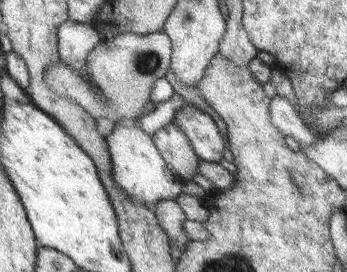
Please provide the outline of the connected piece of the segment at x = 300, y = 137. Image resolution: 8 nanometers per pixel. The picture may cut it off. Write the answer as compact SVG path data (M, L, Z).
M275 96L270 103L273 122L287 137L293 137L300 147L309 147L319 140L319 136L301 117L291 102L285 97Z

